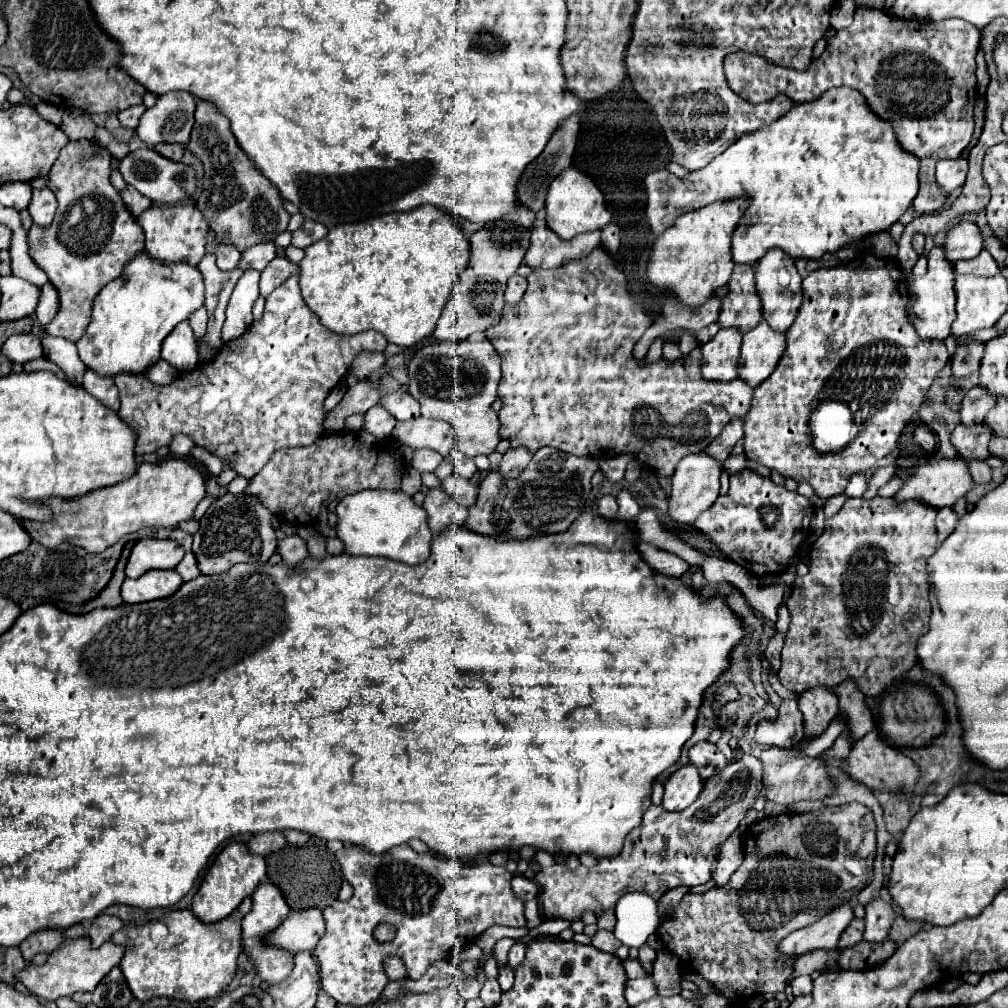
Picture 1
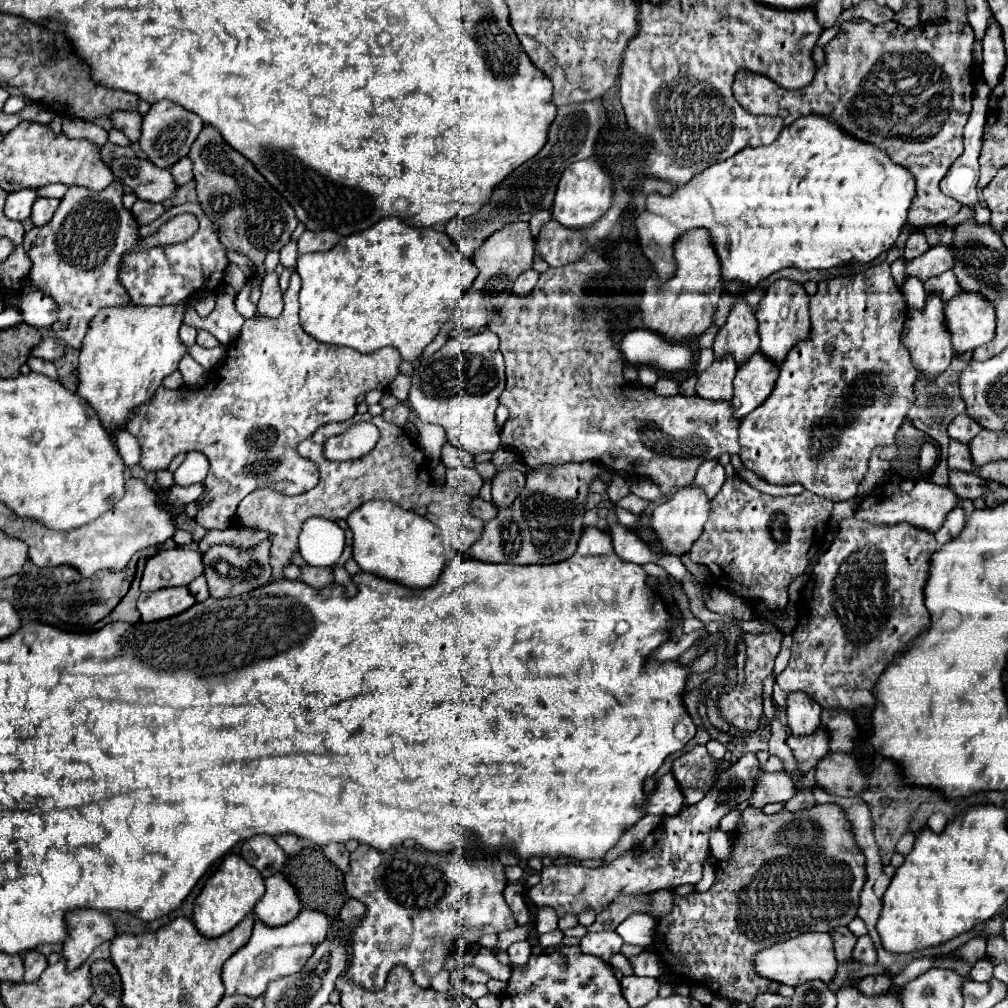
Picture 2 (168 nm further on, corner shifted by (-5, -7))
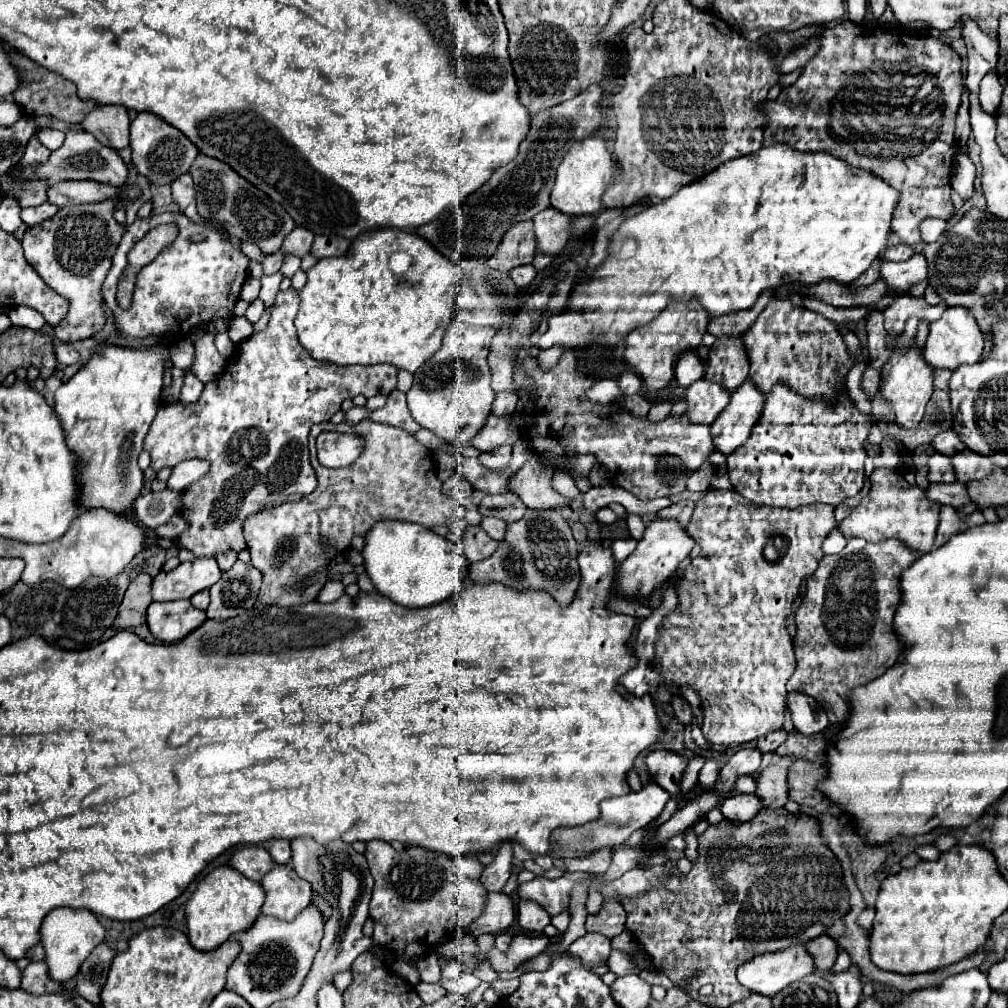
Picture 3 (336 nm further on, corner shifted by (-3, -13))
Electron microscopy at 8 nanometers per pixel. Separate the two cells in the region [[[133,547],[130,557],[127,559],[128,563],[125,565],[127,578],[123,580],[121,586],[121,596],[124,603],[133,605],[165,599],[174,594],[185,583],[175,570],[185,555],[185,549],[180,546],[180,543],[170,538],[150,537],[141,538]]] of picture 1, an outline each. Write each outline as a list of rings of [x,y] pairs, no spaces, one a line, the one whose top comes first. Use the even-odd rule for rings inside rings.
[[[141,538],[133,547],[125,565],[127,578],[132,579],[147,571],[175,569],[185,555],[180,543],[170,538]]]
[[[175,569],[147,571],[136,579],[125,578],[121,596],[129,605],[147,603],[170,597],[184,583]]]

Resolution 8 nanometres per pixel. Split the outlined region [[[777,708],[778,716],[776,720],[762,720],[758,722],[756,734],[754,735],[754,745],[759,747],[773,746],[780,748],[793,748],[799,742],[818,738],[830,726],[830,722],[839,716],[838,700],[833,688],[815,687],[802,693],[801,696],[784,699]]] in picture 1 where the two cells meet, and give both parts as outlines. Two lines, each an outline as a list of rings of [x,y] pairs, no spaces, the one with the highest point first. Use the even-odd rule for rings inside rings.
[[[815,687],[796,697],[803,715],[806,740],[818,738],[839,716],[838,700],[833,688]]]
[[[796,697],[784,699],[777,708],[776,720],[762,720],[758,722],[754,745],[759,747],[773,746],[780,748],[793,748],[799,742],[803,742],[804,722]]]

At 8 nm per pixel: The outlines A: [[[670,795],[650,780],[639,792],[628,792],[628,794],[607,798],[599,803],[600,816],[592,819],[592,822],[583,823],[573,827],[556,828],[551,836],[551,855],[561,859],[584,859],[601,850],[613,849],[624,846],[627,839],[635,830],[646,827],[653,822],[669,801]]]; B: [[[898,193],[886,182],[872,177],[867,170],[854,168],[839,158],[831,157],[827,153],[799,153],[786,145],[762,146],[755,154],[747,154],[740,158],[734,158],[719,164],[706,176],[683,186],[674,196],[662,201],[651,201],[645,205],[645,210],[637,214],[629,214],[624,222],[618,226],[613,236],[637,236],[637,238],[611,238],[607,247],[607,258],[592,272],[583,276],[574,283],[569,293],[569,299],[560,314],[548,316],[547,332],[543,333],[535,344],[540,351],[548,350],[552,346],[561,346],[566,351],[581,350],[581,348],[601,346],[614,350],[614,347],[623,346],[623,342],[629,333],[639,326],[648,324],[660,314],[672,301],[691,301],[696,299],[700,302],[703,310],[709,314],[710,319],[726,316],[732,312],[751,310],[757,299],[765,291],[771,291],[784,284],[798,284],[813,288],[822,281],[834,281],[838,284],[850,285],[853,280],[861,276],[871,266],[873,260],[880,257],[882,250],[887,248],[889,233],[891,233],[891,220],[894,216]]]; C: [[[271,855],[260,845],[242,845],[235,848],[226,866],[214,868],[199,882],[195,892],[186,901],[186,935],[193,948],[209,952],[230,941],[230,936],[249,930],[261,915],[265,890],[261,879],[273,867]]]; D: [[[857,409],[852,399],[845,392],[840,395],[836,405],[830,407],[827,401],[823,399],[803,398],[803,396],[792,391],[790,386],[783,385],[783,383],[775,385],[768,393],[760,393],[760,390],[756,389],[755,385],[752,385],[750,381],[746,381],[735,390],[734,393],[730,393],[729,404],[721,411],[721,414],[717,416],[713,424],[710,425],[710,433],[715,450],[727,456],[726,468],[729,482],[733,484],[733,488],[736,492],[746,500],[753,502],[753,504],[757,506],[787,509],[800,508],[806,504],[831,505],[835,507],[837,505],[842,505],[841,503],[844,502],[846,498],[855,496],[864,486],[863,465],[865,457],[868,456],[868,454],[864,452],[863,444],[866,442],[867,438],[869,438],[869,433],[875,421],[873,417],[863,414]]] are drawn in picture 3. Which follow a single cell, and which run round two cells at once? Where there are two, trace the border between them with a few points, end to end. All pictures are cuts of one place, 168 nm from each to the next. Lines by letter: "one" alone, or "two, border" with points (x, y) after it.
A: one
B: one
C: two, border (228, 865), (244, 875), (260, 883)
D: two, border (765, 393), (760, 415), (751, 428), (749, 436), (727, 457)

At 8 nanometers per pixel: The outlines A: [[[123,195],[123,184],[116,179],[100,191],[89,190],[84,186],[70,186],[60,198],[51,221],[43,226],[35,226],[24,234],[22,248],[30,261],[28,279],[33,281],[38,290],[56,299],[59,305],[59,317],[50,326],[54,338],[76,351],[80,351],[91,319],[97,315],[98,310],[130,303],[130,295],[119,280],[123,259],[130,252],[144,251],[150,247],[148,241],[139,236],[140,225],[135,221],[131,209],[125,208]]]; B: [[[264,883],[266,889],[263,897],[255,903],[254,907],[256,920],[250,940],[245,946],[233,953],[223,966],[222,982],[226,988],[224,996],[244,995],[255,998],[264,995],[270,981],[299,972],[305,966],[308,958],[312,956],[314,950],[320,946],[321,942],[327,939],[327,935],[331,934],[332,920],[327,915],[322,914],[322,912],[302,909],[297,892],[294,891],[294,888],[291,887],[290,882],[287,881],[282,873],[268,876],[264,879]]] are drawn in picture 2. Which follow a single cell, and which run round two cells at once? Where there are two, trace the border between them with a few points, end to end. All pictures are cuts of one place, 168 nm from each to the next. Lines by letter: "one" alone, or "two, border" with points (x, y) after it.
A: one
B: two, border (301, 908), (296, 916), (287, 923), (274, 927), (256, 919)

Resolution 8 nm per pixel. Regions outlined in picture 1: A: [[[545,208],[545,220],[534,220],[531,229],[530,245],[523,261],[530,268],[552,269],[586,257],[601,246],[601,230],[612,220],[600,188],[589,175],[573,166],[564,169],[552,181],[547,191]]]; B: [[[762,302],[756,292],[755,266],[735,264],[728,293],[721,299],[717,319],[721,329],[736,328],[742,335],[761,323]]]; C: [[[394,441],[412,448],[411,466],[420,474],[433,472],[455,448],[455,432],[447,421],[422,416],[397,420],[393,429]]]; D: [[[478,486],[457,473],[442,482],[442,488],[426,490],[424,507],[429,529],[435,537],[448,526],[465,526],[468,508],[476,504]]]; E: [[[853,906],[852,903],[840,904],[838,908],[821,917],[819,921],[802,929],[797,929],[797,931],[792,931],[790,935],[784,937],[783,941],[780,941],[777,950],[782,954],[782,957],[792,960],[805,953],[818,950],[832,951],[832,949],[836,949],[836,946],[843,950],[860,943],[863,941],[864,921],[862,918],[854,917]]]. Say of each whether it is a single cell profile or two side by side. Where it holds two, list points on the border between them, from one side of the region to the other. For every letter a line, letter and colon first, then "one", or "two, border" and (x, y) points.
A: two, border (545, 219), (547, 225), (564, 239), (571, 239), (576, 235), (589, 231), (600, 232)
B: one
C: two, border (413, 450), (426, 447), (435, 451), (442, 458)
D: two, border (443, 487), (461, 506), (467, 508)
E: two, border (854, 917), (841, 932), (837, 946)

